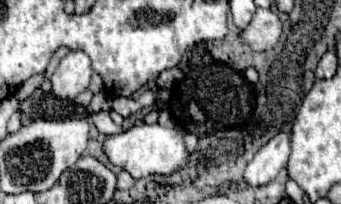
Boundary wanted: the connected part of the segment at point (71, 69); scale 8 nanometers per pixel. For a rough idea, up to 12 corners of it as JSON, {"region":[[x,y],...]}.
{"region":[[80,49],[62,57],[52,91],[74,99],[92,77],[92,63]]}

